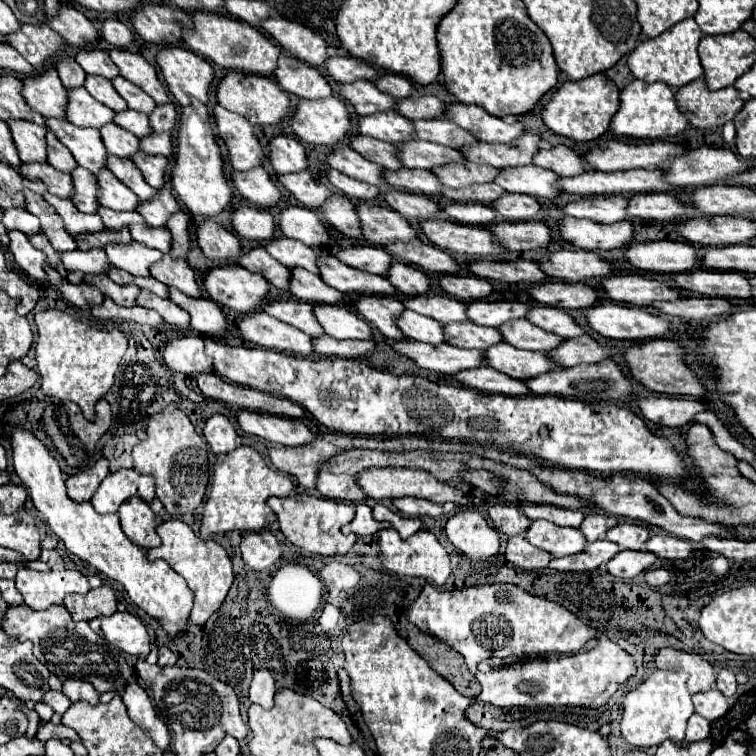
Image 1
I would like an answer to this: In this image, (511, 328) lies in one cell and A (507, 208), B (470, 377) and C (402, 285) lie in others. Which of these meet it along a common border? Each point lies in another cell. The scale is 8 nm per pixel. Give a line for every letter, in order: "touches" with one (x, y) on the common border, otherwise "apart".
A: apart
B: apart
C: apart

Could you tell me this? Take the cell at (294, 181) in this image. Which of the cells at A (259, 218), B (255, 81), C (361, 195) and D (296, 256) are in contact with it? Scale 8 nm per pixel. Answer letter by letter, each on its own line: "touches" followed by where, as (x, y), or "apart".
A: apart
B: apart
C: touches (328, 185)
D: apart

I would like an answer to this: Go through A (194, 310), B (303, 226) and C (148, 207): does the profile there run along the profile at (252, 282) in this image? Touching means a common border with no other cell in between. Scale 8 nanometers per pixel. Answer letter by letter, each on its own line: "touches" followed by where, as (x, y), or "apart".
A: touches (214, 301)
B: apart
C: apart

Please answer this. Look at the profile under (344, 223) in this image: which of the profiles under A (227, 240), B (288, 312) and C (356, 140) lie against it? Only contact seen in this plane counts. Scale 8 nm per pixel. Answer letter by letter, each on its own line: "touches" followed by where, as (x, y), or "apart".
A: apart
B: apart
C: apart

